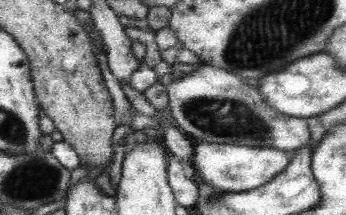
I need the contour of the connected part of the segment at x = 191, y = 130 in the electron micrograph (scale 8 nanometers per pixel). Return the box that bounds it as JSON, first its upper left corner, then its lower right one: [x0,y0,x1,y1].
[165,64,310,152]

